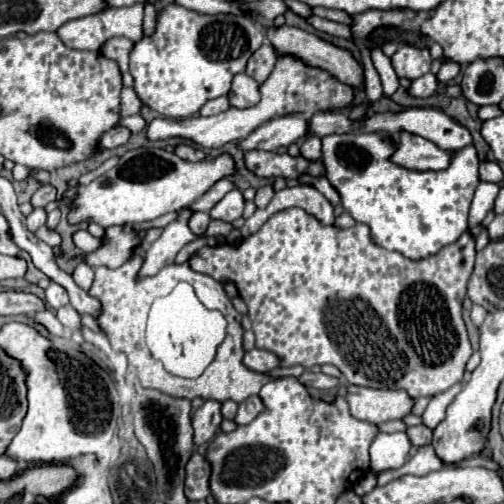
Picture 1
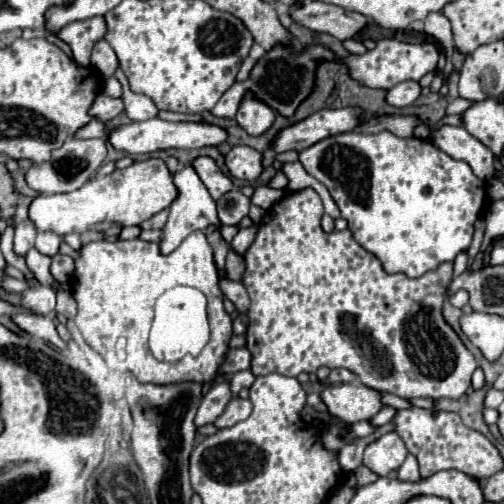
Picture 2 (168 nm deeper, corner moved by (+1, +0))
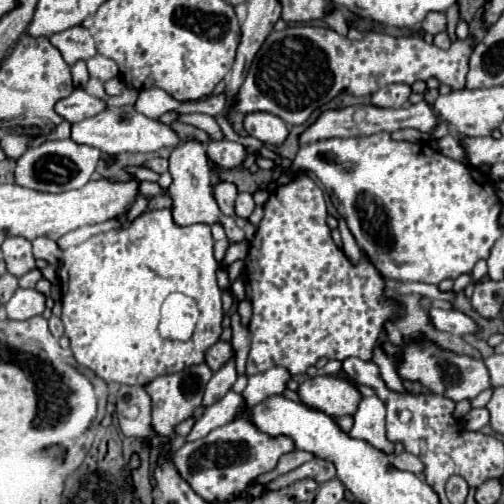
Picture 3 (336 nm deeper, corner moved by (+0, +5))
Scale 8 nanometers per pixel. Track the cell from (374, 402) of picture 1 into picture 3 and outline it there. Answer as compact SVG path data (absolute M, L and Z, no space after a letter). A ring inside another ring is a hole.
M316 375L304 381L298 387L298 395L304 405L334 417L354 415L362 401L362 393L356 385L332 375Z

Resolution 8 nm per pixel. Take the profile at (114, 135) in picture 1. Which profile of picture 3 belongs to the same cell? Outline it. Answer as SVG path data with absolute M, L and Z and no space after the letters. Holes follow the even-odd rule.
M54 139L44 141L32 149L28 149L16 165L16 183L28 189L46 191L46 193L62 193L70 189L84 187L90 177L96 171L96 165L102 157L102 151L96 151L96 147L74 143L72 139Z

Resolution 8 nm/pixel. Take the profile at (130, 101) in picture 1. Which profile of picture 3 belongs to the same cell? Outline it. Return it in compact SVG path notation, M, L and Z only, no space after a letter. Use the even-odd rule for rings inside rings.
M76 89L72 95L56 103L56 113L70 123L78 123L82 119L94 117L104 109L106 109L106 101L88 95L84 89Z

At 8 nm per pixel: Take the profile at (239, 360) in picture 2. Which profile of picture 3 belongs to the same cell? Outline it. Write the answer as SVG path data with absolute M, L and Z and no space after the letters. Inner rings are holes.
M218 341L214 347L208 349L208 353L206 353L206 365L208 365L212 371L218 371L218 369L224 367L224 363L228 363L228 359L232 359L234 355L236 355L236 353L234 353L232 343Z

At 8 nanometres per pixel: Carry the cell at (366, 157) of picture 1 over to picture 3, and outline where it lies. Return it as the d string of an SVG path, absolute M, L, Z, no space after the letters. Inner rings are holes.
M386 131L348 139L324 139L298 149L288 173L296 173L298 169L308 169L322 181L358 247L392 281L440 283L442 279L456 279L462 273L470 273L478 259L490 255L492 245L502 233L498 225L502 201L490 177L480 169L438 153L428 143L394 141Z

